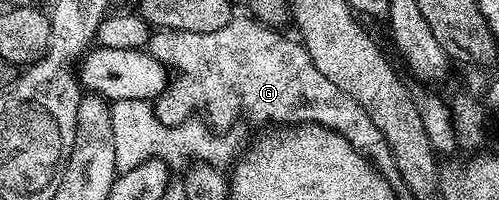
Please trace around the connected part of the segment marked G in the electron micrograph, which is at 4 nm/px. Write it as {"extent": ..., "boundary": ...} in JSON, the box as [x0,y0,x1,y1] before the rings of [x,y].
{"extent":[147,16,397,175],"boundary":[[[234,16],[227,27],[219,27],[219,31],[206,33],[192,33],[191,31],[175,31],[174,29],[157,29],[150,32],[147,52],[159,63],[163,63],[171,76],[165,89],[155,99],[155,108],[158,119],[164,124],[175,125],[184,120],[200,115],[208,122],[209,128],[216,131],[226,131],[240,122],[242,118],[254,126],[276,123],[278,126],[287,125],[322,125],[324,129],[335,131],[343,135],[358,151],[382,174],[389,175],[396,170],[397,164],[393,153],[389,149],[387,139],[371,123],[371,117],[347,91],[339,91],[331,79],[326,79],[315,67],[311,55],[306,51],[300,40],[284,37],[276,33],[276,28],[266,22],[254,19],[252,16]]]}

